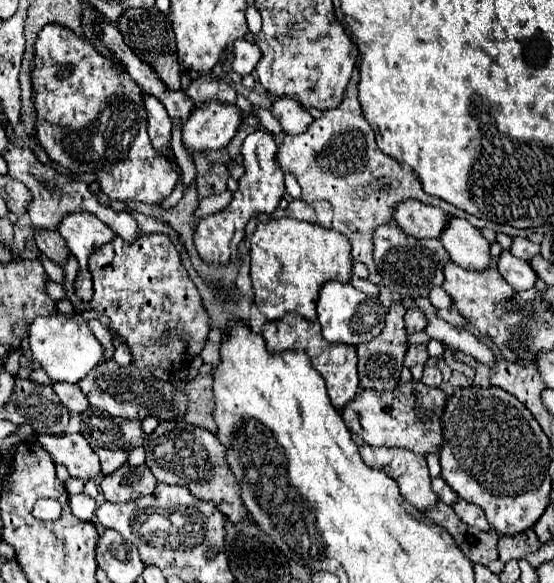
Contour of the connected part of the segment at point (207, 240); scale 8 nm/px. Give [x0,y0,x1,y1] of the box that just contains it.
[193,130,285,266]

